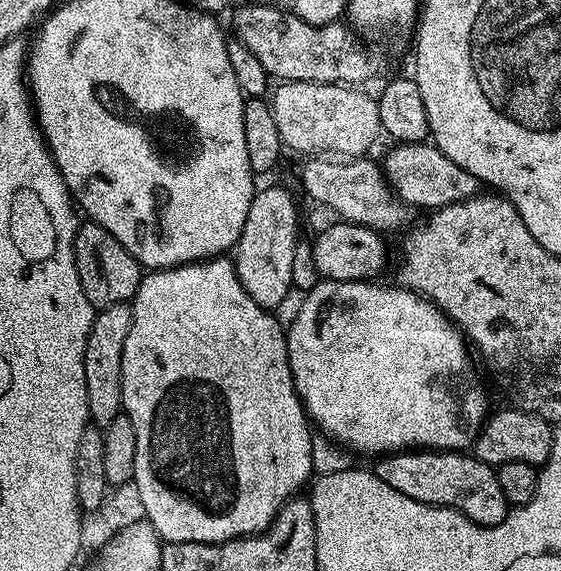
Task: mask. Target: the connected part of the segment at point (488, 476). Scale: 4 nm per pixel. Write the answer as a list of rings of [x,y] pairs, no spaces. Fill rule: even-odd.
[[[397,451],[377,461],[376,477],[402,491],[402,495],[418,499],[418,503],[456,509],[475,525],[500,525],[508,518],[510,506],[506,495],[502,495],[495,468],[475,455],[464,451]]]

